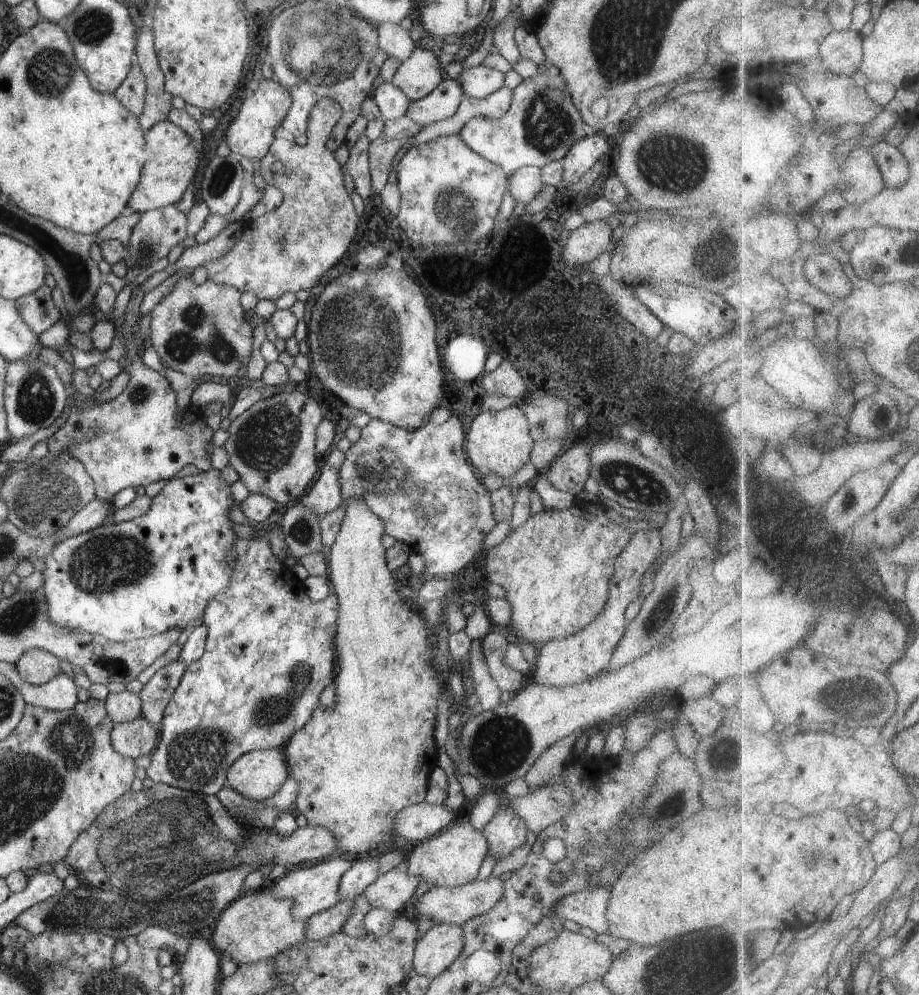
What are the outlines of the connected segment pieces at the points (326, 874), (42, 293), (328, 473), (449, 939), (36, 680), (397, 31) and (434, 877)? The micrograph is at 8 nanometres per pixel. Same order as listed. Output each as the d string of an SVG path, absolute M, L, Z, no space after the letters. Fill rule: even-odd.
M328 857L314 866L302 866L302 868L289 868L286 876L276 881L273 894L277 898L286 898L294 900L294 908L292 908L292 916L294 918L308 919L312 916L336 906L342 898L340 898L340 880L342 876L351 868L352 861L344 860L341 857Z
M43 285L37 292L22 296L15 301L16 310L20 312L22 320L36 332L42 334L59 322L62 318L52 298L51 289Z
M322 466L318 480L314 482L312 490L308 489L300 501L304 506L311 507L318 519L324 518L327 512L336 510L342 504L342 488L340 487L340 472L332 466Z
M435 924L417 941L413 957L413 974L430 979L443 974L464 947L461 926Z
M31 649L13 667L24 682L39 686L50 682L54 676L62 673L61 661L50 652Z
M380 24L377 26L379 48L387 55L404 63L414 51L415 45L410 32L399 24Z
M455 821L451 827L429 840L420 842L406 856L408 872L420 876L430 887L459 886L477 881L480 867L489 852L489 843L482 831L470 822Z

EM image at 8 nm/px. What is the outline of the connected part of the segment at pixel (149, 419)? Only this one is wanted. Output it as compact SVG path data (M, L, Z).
M139 286L133 289L125 320L122 326L115 328L115 335L126 342L126 352L132 354L122 362L123 372L130 374L128 386L113 400L92 408L80 410L70 406L70 414L64 424L46 439L49 451L67 453L84 464L94 482L96 499L102 502L112 502L126 488L147 487L160 480L168 480L188 464L201 471L211 468L206 445L213 442L214 430L198 413L192 425L183 424L184 414L178 416L176 394L171 384L162 374L146 367L142 359L133 356L143 354L146 348L145 340L134 332L144 296Z

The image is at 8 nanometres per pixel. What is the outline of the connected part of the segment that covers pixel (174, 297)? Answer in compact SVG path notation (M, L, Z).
M182 277L173 290L151 311L150 340L164 366L199 381L207 376L221 376L230 382L235 380L241 363L252 355L254 339L254 329L244 319L241 296L242 293L236 288L217 284L209 279L203 284L195 284L190 277Z

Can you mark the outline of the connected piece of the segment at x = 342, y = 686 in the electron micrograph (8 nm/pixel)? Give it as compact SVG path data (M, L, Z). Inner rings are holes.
M350 498L346 508L344 508L344 520L338 530L336 541L331 547L330 554L326 557L329 568L327 579L331 583L332 593L338 596L339 614L338 630L336 630L336 649L338 652L338 672L336 672L336 702L334 708L326 708L319 705L314 710L313 716L304 728L300 728L288 740L283 754L286 763L289 765L289 773L298 780L298 798L296 798L296 808L300 815L308 821L307 826L322 826L326 828L336 838L336 846L341 853L345 854L366 854L376 850L380 844L389 842L396 837L394 832L394 818L404 808L424 803L426 794L429 790L430 772L438 767L438 748L434 740L434 724L436 724L436 698L444 690L444 683L439 676L436 667L433 666L434 652L436 650L435 636L432 636L426 620L418 610L406 608L405 600L398 594L398 585L392 578L391 571L388 569L386 561L386 549L382 545L384 536L384 522L378 518L364 498Z

